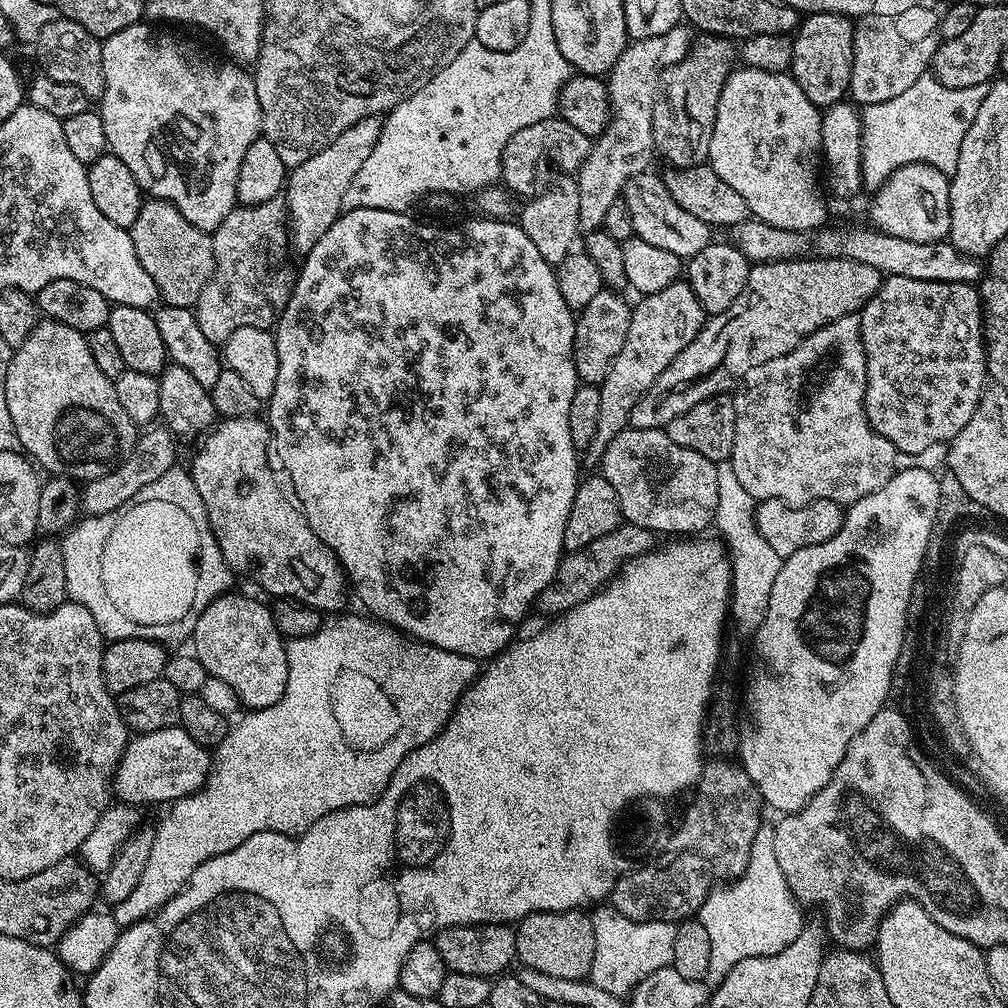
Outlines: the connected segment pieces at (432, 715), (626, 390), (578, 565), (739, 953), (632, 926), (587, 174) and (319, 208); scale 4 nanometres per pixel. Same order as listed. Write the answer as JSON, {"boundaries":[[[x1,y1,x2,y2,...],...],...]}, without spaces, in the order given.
{"boundaries":[[[336,614,331,618,325,619,321,623,320,629,318,629,314,634,309,636,303,636,297,640,289,639,287,641,286,647,288,649,288,677,286,678,286,690,282,694,282,698,278,698,278,702,274,702,274,706,266,706,265,708,258,708,249,711,248,716,244,716,240,720,240,725,229,727,226,738,223,742,214,749,214,763,212,765,212,771,208,774,208,780,204,784,204,787,200,789,199,792,195,792,192,796,184,796,181,800,175,801,167,809,168,812,164,817,161,818,160,824,155,825,156,833,154,834,154,847,150,850,150,859,146,865,146,871,142,873,142,879,138,881,138,886,134,886,133,892,130,893,126,898,122,898,122,902,118,902,112,909,111,914,113,918,119,922,121,929,128,928,131,924,136,924,140,920,147,920,156,915,160,911,161,906,166,902,170,902,182,889,188,884,188,879,194,874,194,870,202,862,206,862,210,858,214,858,218,854,228,854,230,850,234,850,234,846,244,846,246,838,250,838,254,834,259,832,282,832,285,834,299,834,304,831,305,828,314,823,318,818,322,818,326,814,331,812,336,812,340,808,351,808,356,804,371,804,381,792,387,789,390,778,394,774,394,770,402,763,403,760,411,754,416,748,421,748,426,742,430,742,444,729,445,724,448,723,448,719,452,717,453,712,456,711,456,704,460,700,461,696,464,695,466,689,471,686,472,681,476,679,478,675,478,662,474,658,470,658,466,654,458,654,454,650,442,650,438,646,433,644,426,644,423,642,417,642,412,638,405,638,399,631,393,630,391,627,385,626,383,623,377,622,375,619,369,618,367,615,364,616,340,616,344,614]],[[687,279,676,280,666,290,658,290,654,294,637,299,632,309,630,330,626,330,626,346,614,358,614,366,610,374,598,385,602,403,598,406,598,434,594,434,594,442,590,449,591,455,603,457,604,447,621,432,629,427,630,410,654,386,658,374,694,342,706,323,704,307,698,302,694,290]],[[624,522,610,534,594,538,590,546,582,546,582,550,567,553,560,561,556,579,538,594,534,605,535,611,545,612,548,618,569,612,571,608,586,602,593,594,599,592,628,561,653,551,658,544,656,540,657,537,650,529]],[[761,823,750,850,750,862,739,880,733,880,727,886,713,888,706,902,700,907,698,919,710,933,710,970,706,980,709,985,717,986,726,978,727,972,747,956,768,956,790,946,804,928,806,916,803,916,801,905,793,898,786,878,782,878,782,869,778,866,778,857,774,854,774,828,771,823]],[[611,906,597,907,591,918,594,926,594,962,590,978,594,986,602,986,602,990,610,990,610,994,628,998,642,978,671,965,676,933,676,924,671,919,634,922,618,914]],[[677,26,666,30,666,34,654,34,654,38,632,40,626,46,626,50,622,50,622,58,618,58,618,62,614,62,611,72,606,77,612,117,608,119,606,130,600,136,595,137,590,154,575,177,576,185,580,188,581,233,587,234,603,229,606,212,610,206,614,206,616,200,623,197,624,187,627,186,627,183,635,175,649,171,650,164,648,163,654,160,656,151,654,130,652,129,652,111,660,87,660,78,667,68,682,62,682,58,686,58,686,54,692,48,693,43,693,29,688,26]],[[367,116,354,126,342,130,334,142,330,142,314,158,306,158,297,168,291,169,286,176,286,203,288,205,288,231,290,244,300,254,306,254,334,226,344,208,346,190,350,190,350,182,358,170,362,170,362,162,370,158,370,150,378,142,382,120,380,116]]]}

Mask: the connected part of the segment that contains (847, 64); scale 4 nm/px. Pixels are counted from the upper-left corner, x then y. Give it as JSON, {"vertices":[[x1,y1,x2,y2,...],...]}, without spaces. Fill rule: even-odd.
{"vertices":[[813,12,800,21,792,41,790,75,802,86,802,94,823,110,841,103,849,95,854,62,854,24,836,12]]}

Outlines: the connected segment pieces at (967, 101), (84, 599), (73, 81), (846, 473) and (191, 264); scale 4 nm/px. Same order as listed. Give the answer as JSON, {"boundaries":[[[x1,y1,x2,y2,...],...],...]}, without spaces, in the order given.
{"boundaries":[[[925,74,914,82,914,86,898,94,898,98,890,98,890,102,881,104,863,105,864,145,860,159,864,163,863,183,875,190,888,181,891,172,904,164,929,164,943,172,953,173,962,140,987,93,988,84,951,88,942,86,935,76]],[[187,467,166,470,158,482,150,482,150,486,138,490,130,502,110,514,85,515,64,538,69,597,94,614,94,622,98,622,100,631,109,641,146,638,165,646,187,641,202,610,206,610,216,596,223,596,233,587,234,573,222,558,206,506,202,506,202,494,198,494,198,486,194,486]],[[58,18,42,26,40,37,34,42,36,56,40,59,39,71,55,83,78,86,89,98,103,97,106,92,106,52,101,41,78,22]],[[856,314,838,318,826,327,820,328,814,334,810,334,798,347,790,350,790,354,782,354,782,358,774,358,770,362,762,362,762,366,751,368,744,375,742,387,734,396,736,402,736,429,734,430,734,446,732,447,730,459,735,474,742,482,743,489,751,494,756,502,785,500,787,504,799,506,801,504,813,504,815,500,829,500,841,506,851,506,854,502,866,498,866,494,874,494,874,490,886,486,886,482,890,482,892,475,897,472,895,466,897,451,893,444,886,442,886,438,882,438,882,434,878,434,870,426,864,409,865,394,866,350,860,333,860,317]],[[155,198,141,203,138,218,134,218,130,231,134,254,138,254,142,270,154,278,159,299,170,306,192,308,196,305,216,269,211,235,186,222,186,218,182,218,180,211,170,202]]]}

